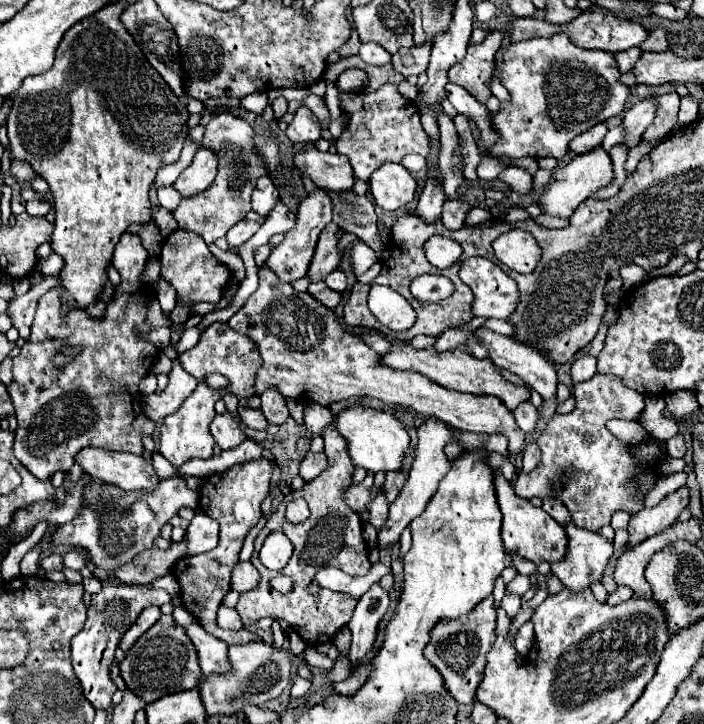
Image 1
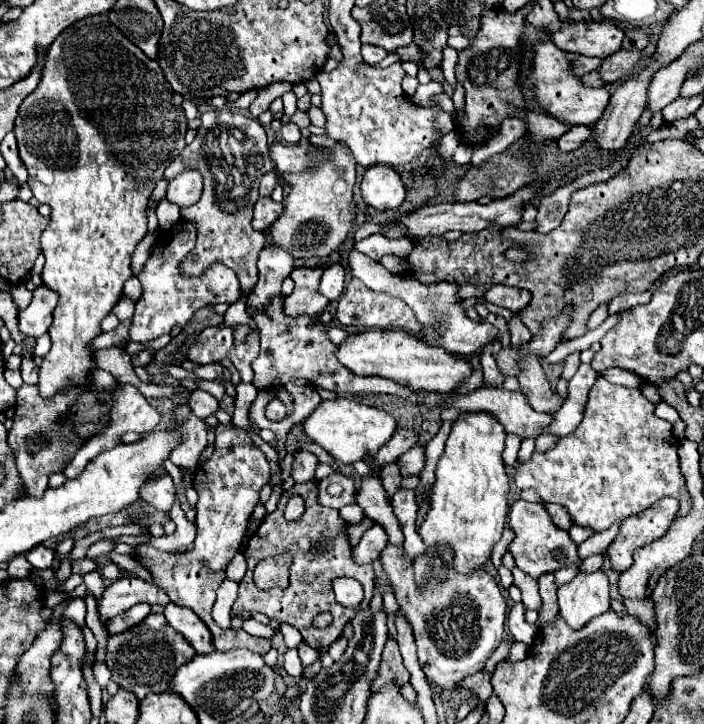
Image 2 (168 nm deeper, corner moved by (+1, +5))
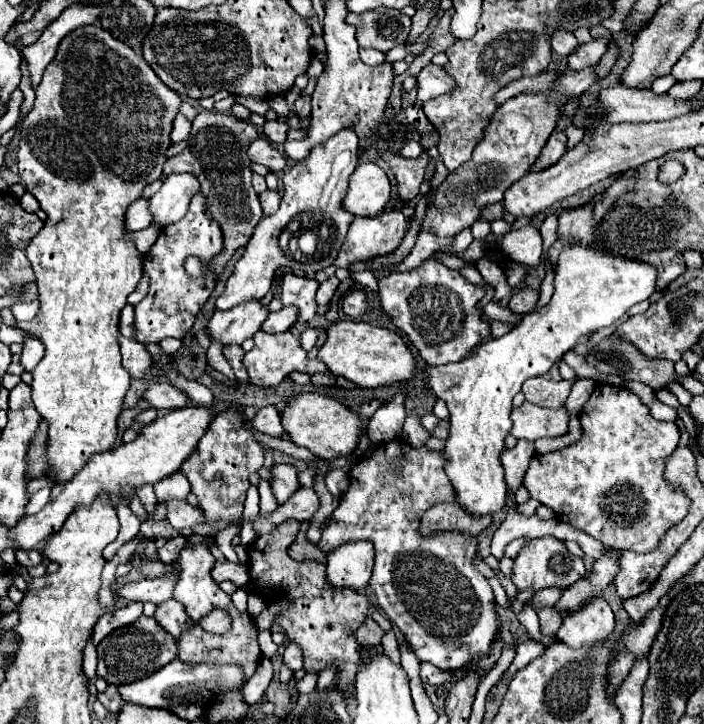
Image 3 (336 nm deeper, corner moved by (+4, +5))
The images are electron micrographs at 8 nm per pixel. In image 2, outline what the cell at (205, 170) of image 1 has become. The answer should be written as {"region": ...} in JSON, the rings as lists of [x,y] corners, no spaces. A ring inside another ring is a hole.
{"region":[[[185,171],[169,181],[167,201],[183,209],[197,203],[197,199],[201,197],[201,191],[203,191],[201,175],[197,171]]]}

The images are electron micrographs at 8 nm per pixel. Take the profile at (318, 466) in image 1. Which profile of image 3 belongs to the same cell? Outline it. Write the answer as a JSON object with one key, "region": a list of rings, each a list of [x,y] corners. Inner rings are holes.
{"region":[[[272,465],[274,471],[274,479],[270,481],[270,487],[278,499],[278,503],[286,503],[286,499],[290,499],[290,495],[294,495],[294,491],[300,489],[298,483],[298,467],[294,465]]]}

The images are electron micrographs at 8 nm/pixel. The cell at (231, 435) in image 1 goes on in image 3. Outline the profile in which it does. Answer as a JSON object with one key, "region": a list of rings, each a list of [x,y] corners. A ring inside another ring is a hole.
{"region":[[[160,381],[160,383],[152,385],[144,393],[144,399],[156,409],[182,409],[182,407],[190,405],[190,399],[186,397],[186,393],[178,391],[168,381]]]}

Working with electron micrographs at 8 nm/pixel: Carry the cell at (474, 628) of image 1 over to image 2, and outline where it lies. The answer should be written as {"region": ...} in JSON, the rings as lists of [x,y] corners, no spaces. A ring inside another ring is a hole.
{"region":[[[387,543],[379,559],[389,577],[389,585],[399,603],[399,611],[411,625],[419,665],[427,679],[443,689],[455,689],[455,683],[485,667],[485,661],[503,641],[505,631],[505,599],[497,581],[487,571],[473,571],[469,575],[457,573],[449,567],[445,579],[431,575],[423,587],[417,587],[413,577],[413,557],[405,557],[403,547]]]}

